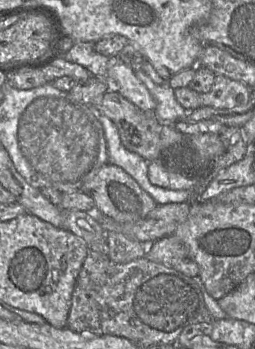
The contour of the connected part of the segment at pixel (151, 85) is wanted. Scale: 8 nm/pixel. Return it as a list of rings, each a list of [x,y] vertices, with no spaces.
[[[142,70],[134,71],[136,77],[146,86],[156,102],[153,115],[162,122],[174,124],[185,115],[186,109],[176,100],[174,89],[158,85]]]

